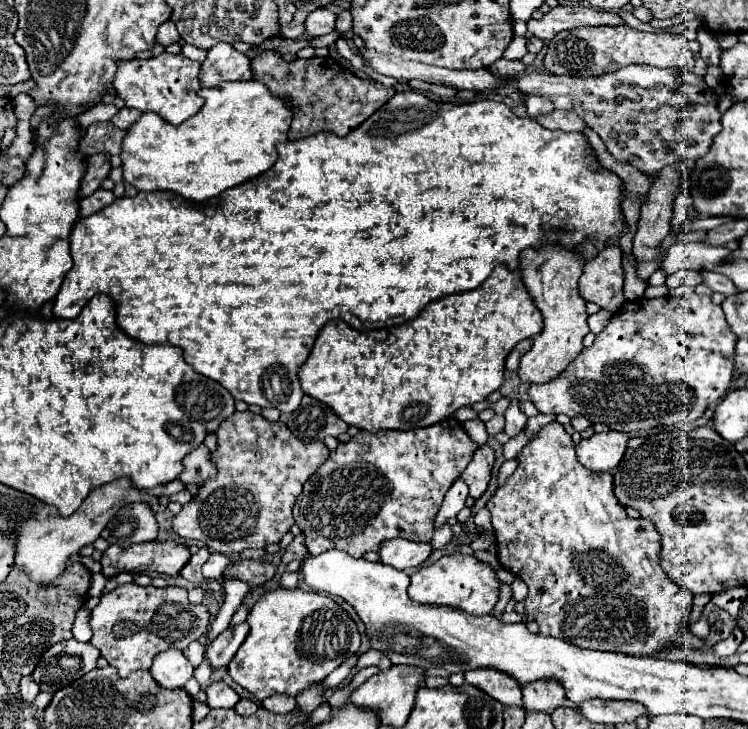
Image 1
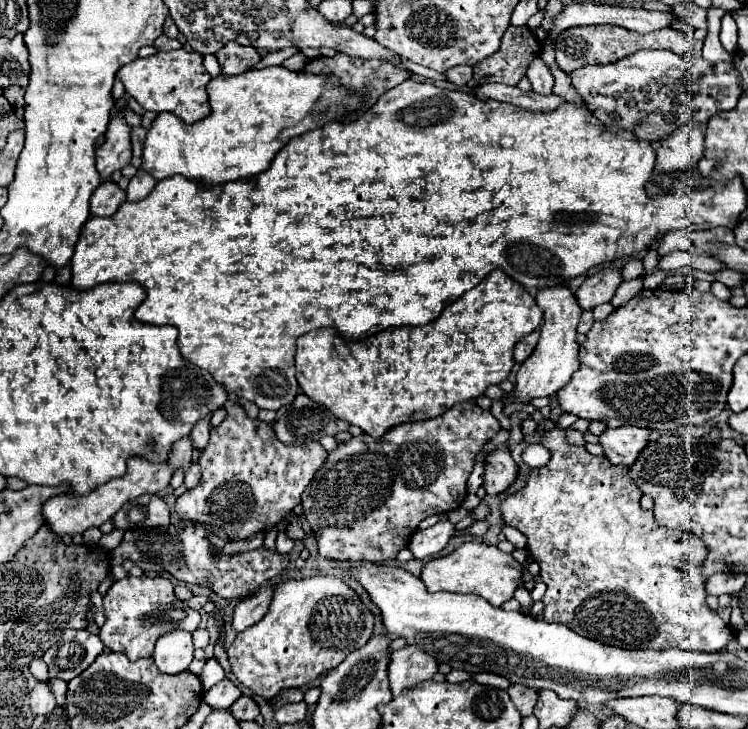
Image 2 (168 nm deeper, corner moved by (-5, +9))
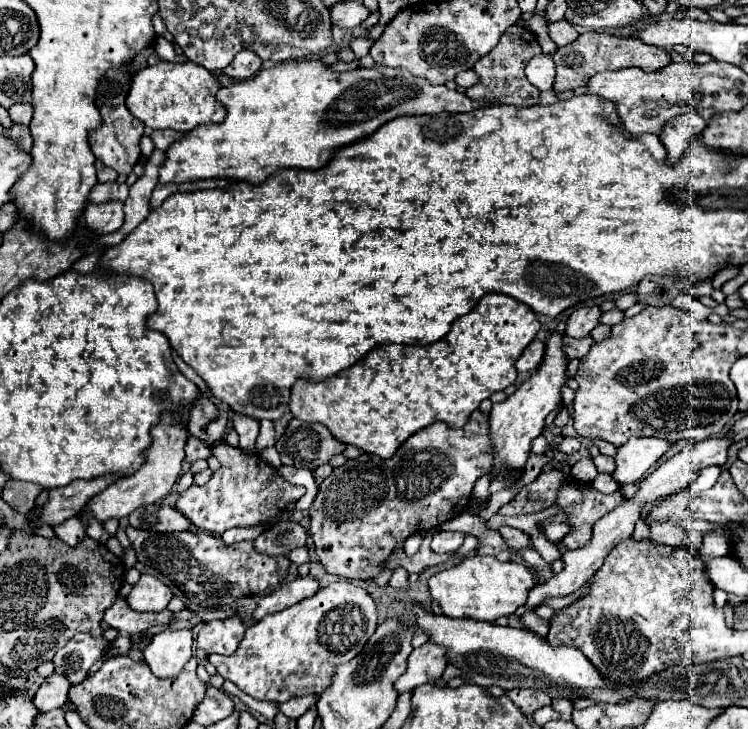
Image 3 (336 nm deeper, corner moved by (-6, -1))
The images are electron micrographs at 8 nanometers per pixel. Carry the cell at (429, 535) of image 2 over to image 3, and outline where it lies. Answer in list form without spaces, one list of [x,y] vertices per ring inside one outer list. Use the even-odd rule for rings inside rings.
[[[439,531],[433,535],[431,541],[431,551],[433,553],[453,553],[463,545],[465,533],[457,533],[457,531]]]

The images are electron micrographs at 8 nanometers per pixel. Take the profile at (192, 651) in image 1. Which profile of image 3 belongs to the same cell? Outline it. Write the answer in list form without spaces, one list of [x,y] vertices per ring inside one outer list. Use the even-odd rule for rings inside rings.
[[[233,615],[223,621],[209,621],[197,635],[197,647],[209,655],[233,655],[245,635],[245,621]]]

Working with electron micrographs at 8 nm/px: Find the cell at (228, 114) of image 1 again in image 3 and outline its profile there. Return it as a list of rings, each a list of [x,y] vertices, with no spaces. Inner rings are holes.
[[[321,59],[285,61],[271,69],[261,69],[255,79],[221,87],[217,99],[227,109],[225,121],[219,125],[197,127],[181,141],[171,145],[167,149],[167,159],[159,169],[159,183],[185,183],[223,177],[259,185],[279,169],[321,169],[331,161],[337,147],[347,147],[361,141],[363,137],[373,135],[381,125],[399,115],[435,115],[441,111],[467,113],[477,107],[485,107],[485,103],[475,103],[459,91],[447,89],[445,85],[431,85],[425,77],[413,75],[403,67],[375,63],[373,69],[357,67],[345,73],[335,73]]]

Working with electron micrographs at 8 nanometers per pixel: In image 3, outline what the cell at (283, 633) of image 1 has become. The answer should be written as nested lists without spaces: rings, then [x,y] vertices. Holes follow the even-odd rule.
[[[339,581],[331,583],[325,589],[319,589],[313,597],[307,597],[299,601],[297,605],[291,605],[279,613],[265,615],[259,623],[251,625],[245,633],[245,639],[237,647],[235,655],[221,657],[221,655],[209,655],[209,663],[217,669],[217,673],[235,683],[243,693],[263,699],[263,701],[275,701],[283,703],[291,697],[303,697],[303,695],[321,695],[333,681],[335,669],[341,663],[347,663],[367,643],[367,639],[373,635],[377,627],[377,613],[375,613],[375,601],[369,597],[369,593],[353,583]]]

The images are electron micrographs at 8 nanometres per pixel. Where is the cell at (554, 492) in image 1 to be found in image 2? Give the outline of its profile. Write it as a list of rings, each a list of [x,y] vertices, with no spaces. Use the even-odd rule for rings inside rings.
[[[554,427],[550,431],[546,431],[540,439],[540,443],[550,451],[550,461],[544,467],[534,467],[528,473],[528,479],[524,483],[524,487],[520,491],[516,491],[514,495],[506,497],[500,503],[500,513],[506,525],[516,527],[526,539],[526,551],[530,551],[530,555],[534,557],[534,561],[540,565],[540,579],[548,585],[542,601],[546,605],[544,609],[544,621],[548,623],[564,623],[566,627],[574,629],[576,633],[596,639],[600,643],[606,645],[616,645],[616,647],[624,647],[624,649],[670,649],[670,647],[678,647],[678,649],[686,649],[686,651],[702,651],[702,653],[716,653],[722,651],[726,647],[726,643],[732,639],[732,631],[730,625],[724,625],[724,621],[718,617],[716,611],[708,609],[706,605],[706,593],[704,593],[704,583],[706,577],[702,577],[698,573],[702,559],[706,557],[706,545],[702,545],[702,541],[698,541],[698,537],[688,535],[684,531],[672,531],[668,527],[660,527],[654,519],[652,511],[646,511],[640,507],[640,497],[642,491],[630,481],[630,477],[626,477],[626,467],[620,465],[610,465],[610,461],[606,461],[606,457],[596,457],[590,455],[586,451],[586,447],[578,447],[568,443],[564,429]]]

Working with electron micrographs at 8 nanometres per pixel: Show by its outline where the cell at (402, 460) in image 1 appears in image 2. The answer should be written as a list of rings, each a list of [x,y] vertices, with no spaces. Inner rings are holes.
[[[466,401],[440,417],[392,427],[380,439],[362,433],[340,443],[302,493],[302,509],[316,535],[318,553],[346,561],[394,559],[422,519],[460,507],[466,499],[472,459],[498,431],[500,423],[490,411]]]

